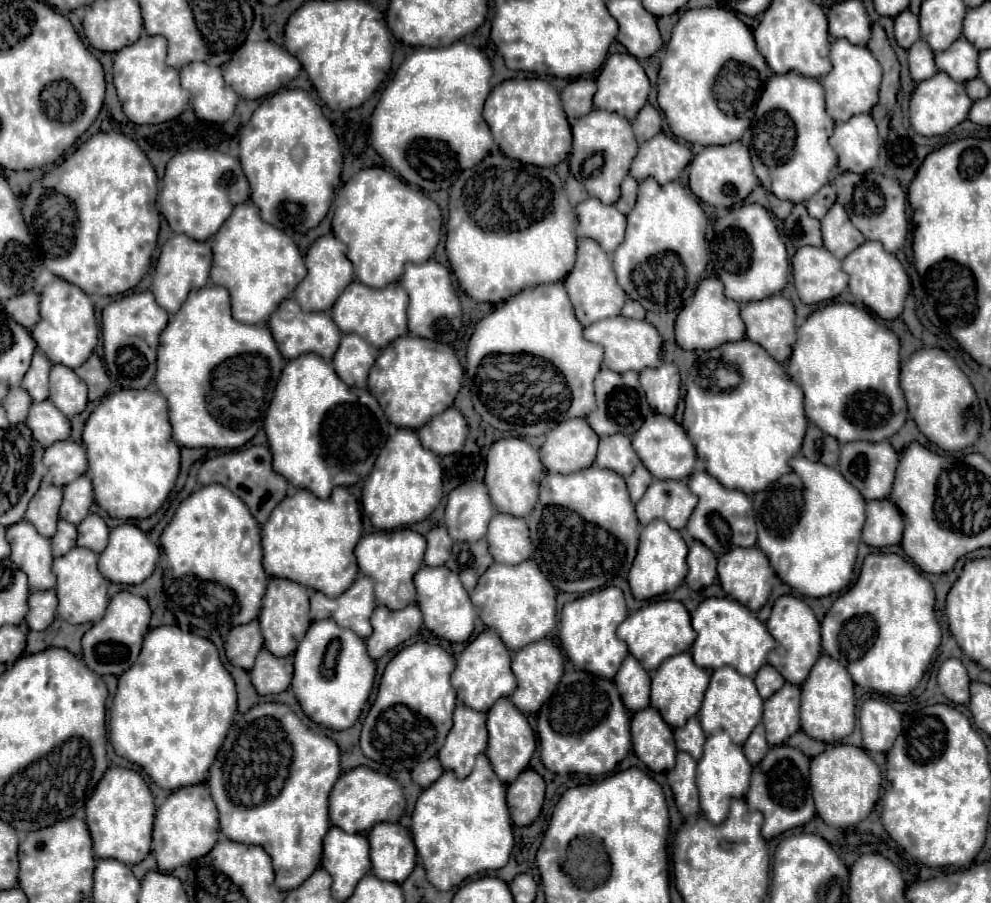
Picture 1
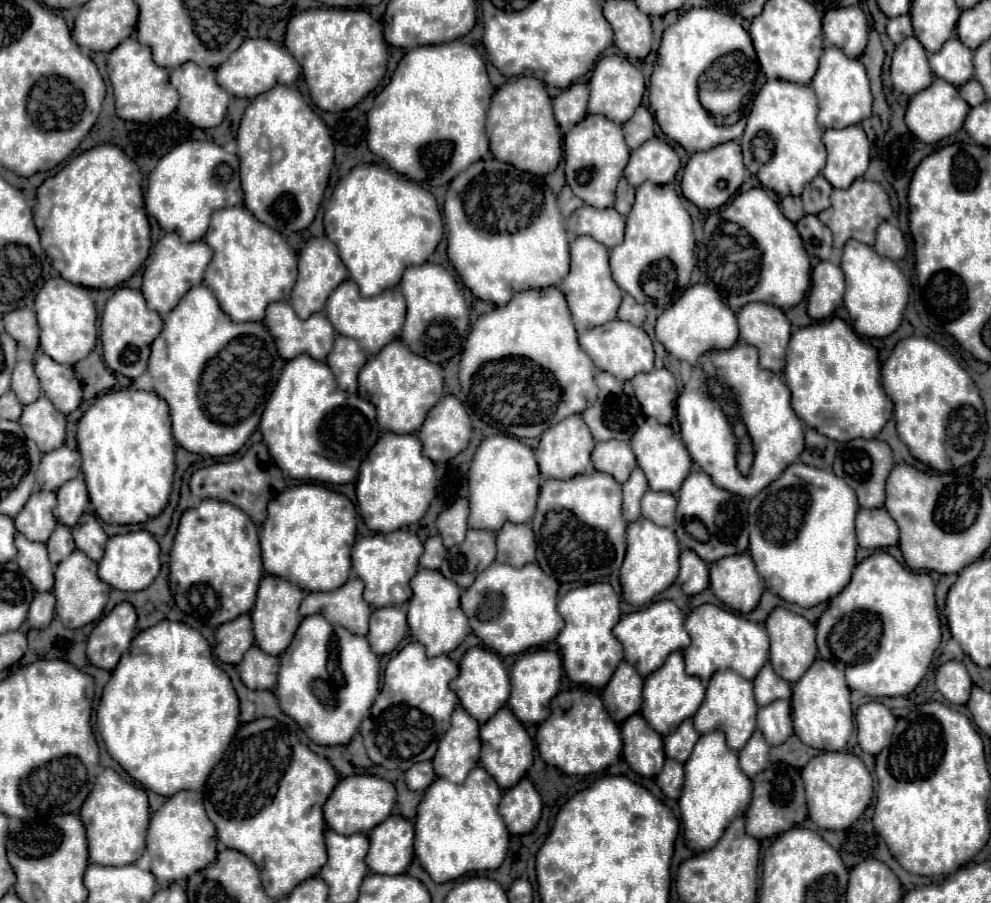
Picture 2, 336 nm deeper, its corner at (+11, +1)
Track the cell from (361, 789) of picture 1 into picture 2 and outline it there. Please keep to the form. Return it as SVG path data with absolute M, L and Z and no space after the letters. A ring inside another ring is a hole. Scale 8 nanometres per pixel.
M355 774L343 778L337 786L335 792L329 796L323 812L327 826L339 834L355 834L355 832L369 832L377 824L381 824L393 810L395 804L395 786L379 776L369 776L369 774Z

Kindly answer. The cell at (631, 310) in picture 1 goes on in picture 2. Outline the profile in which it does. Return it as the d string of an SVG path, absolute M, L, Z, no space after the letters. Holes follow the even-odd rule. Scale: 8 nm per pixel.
M625 294L623 302L621 302L621 306L619 306L619 316L617 316L617 318L619 318L619 320L627 320L627 322L631 322L631 324L635 324L635 326L641 326L643 320L645 320L645 316L647 316L645 306L639 304L633 296Z

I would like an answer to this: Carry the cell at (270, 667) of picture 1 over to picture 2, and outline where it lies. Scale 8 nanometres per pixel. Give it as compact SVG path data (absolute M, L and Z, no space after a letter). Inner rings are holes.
M253 646L245 654L245 658L237 664L237 672L247 688L269 690L275 686L275 676L279 672L279 658Z

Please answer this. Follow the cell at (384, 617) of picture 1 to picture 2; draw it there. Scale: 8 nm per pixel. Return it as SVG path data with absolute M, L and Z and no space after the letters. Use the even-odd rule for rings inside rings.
M377 608L371 614L367 640L379 656L393 652L407 634L407 614L401 608Z

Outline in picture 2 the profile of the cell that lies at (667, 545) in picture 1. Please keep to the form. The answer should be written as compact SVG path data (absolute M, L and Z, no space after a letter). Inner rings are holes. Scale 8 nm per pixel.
M639 518L627 526L627 554L621 566L623 598L635 607L651 603L657 594L667 590L679 574L679 542L671 528L651 524L647 518Z

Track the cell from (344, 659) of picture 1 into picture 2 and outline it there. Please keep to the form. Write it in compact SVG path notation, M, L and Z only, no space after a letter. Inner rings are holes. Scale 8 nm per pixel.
M321 614L303 618L291 646L281 654L281 668L279 668L275 696L279 698L279 706L285 714L293 718L305 730L305 734L319 746L349 744L351 738L359 732L361 720L371 714L371 706L377 692L379 692L379 658L377 654L371 652L367 638L347 632L343 626L331 626ZM315 680L323 680L325 684L329 684L329 690L333 690L335 696L335 704L325 706L317 698Z

